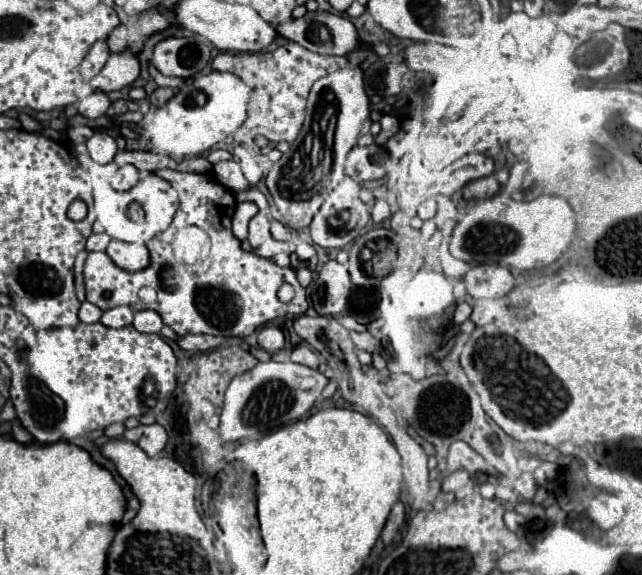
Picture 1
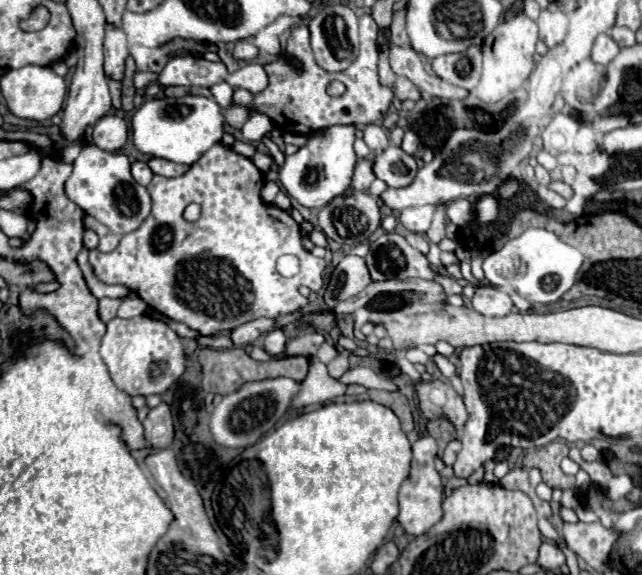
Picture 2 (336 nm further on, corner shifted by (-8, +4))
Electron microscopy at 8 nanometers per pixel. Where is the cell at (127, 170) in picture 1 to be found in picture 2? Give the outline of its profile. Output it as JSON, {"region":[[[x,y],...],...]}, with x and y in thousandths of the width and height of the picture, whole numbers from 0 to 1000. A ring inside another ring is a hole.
{"region":[[[212,280],[206,283],[206,308],[218,318],[218,322],[231,322],[234,311],[240,308],[240,301],[234,297],[234,290],[224,280]]]}

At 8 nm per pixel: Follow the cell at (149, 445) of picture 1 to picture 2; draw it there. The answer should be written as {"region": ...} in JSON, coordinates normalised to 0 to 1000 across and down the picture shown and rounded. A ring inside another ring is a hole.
{"region":[[[249,701],[246,708],[234,711],[231,725],[224,729],[224,750],[227,750],[227,767],[240,781],[259,781],[268,774],[271,739],[268,739],[265,708],[259,701]]]}

